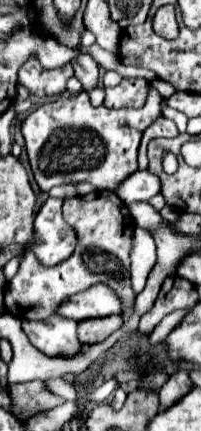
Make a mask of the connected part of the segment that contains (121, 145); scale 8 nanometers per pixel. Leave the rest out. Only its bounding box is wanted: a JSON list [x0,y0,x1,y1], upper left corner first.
[22,87,163,192]

